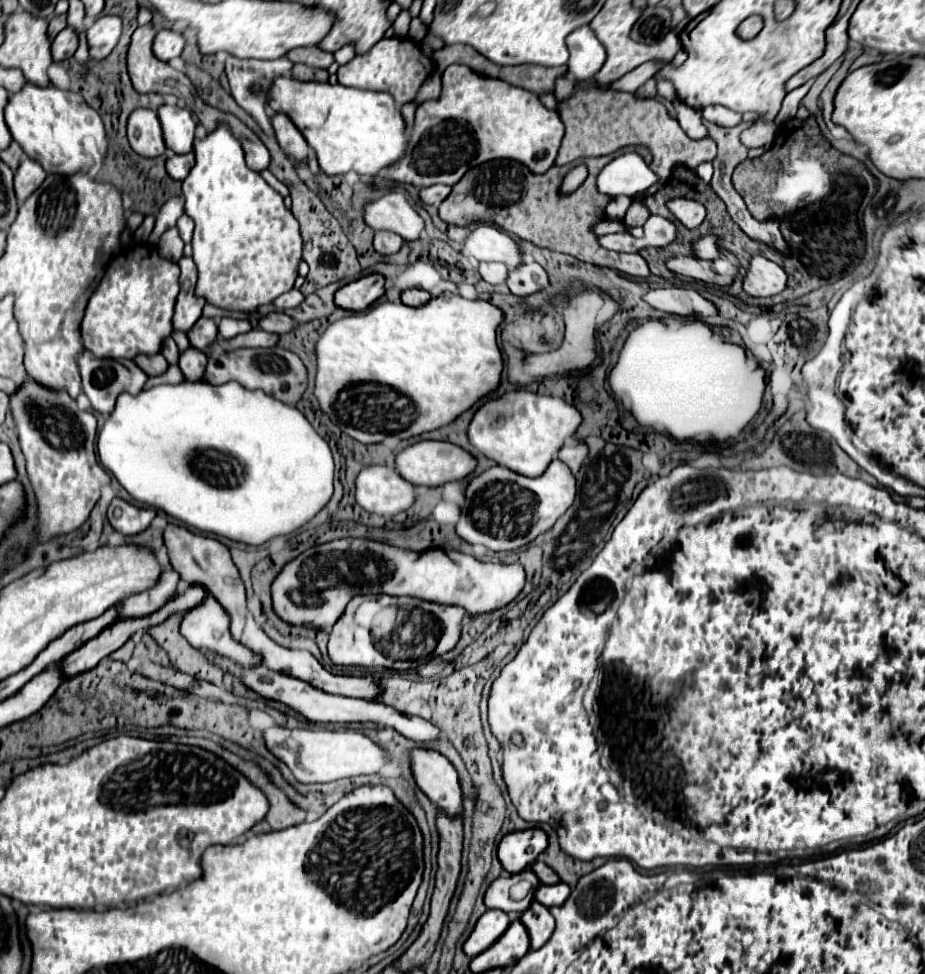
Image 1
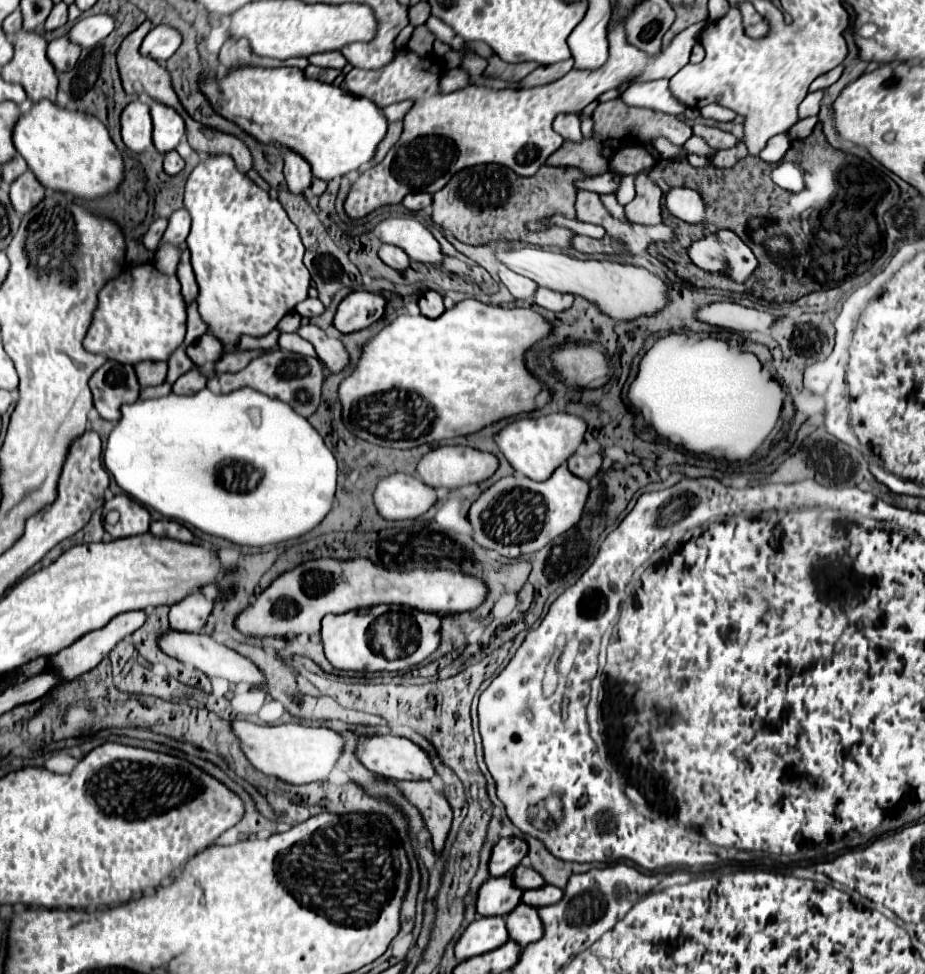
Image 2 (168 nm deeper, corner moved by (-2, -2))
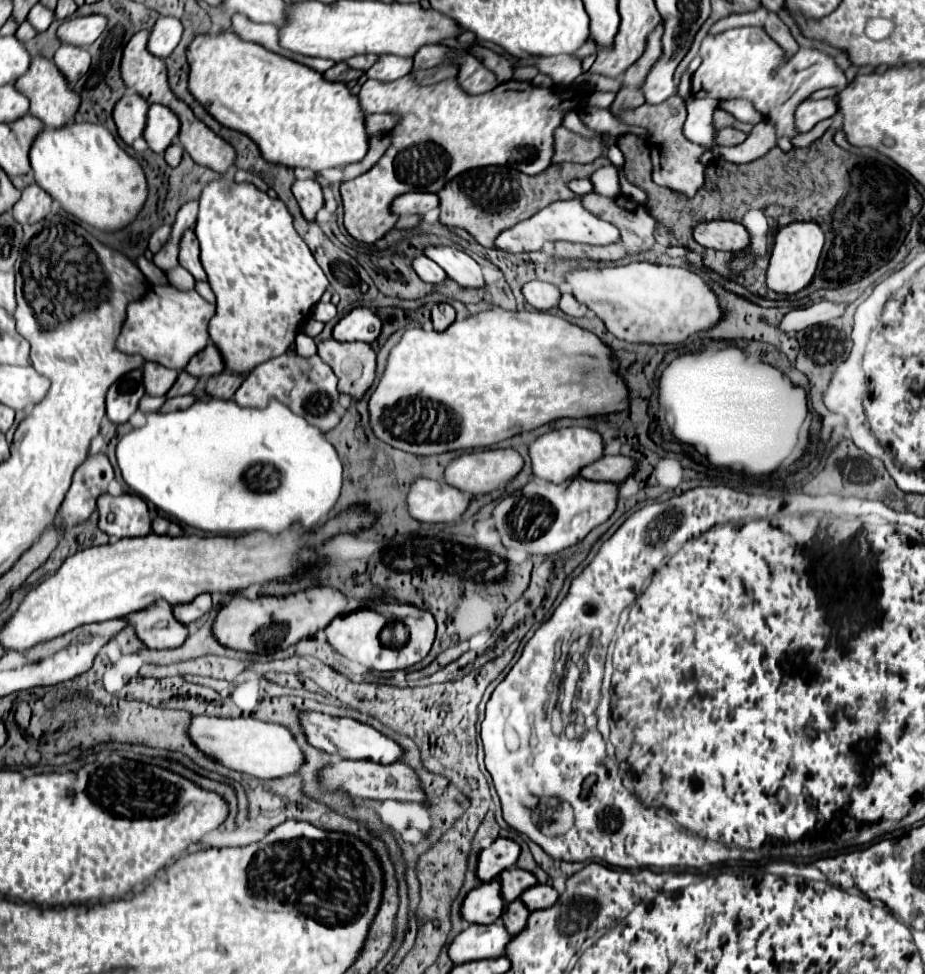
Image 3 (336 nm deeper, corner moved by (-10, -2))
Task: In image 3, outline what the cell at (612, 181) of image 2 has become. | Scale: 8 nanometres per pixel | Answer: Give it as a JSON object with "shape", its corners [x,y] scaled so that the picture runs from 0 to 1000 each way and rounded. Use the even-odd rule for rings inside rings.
{"shape":[[[622,184],[622,186],[615,186],[613,192],[615,192],[622,200],[632,200],[632,198],[637,198],[637,196],[641,194],[641,190],[639,190],[637,184]]]}

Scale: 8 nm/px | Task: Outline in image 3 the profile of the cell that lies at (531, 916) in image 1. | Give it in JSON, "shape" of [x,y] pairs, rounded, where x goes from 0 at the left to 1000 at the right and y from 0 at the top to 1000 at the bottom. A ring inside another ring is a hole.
{"shape":[[[557,923],[555,927],[548,927],[548,933],[544,937],[546,939],[542,939],[542,944],[544,944],[544,950],[550,956],[550,960],[565,956],[570,941],[572,941],[572,935],[570,935],[570,931],[565,931],[565,927],[561,923]]]}

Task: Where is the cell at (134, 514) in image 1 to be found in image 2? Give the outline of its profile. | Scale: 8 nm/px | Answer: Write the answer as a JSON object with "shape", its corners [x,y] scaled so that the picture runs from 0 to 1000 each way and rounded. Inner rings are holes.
{"shape":[[[124,508],[114,516],[114,527],[118,527],[120,523],[126,523],[131,527],[129,537],[114,539],[114,545],[122,551],[122,553],[133,553],[133,551],[142,551],[142,549],[152,549],[161,545],[161,537],[163,537],[163,529],[157,521],[152,521],[150,516],[146,516],[144,512],[139,512],[137,508]]]}

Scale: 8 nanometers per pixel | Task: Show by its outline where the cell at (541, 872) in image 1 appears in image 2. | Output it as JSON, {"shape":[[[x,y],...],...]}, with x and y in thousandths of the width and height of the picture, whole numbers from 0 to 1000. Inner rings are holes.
{"shape":[[[561,888],[557,892],[555,902],[557,902],[559,911],[563,911],[563,913],[583,913],[589,909],[589,902],[576,890],[565,890],[565,888]]]}

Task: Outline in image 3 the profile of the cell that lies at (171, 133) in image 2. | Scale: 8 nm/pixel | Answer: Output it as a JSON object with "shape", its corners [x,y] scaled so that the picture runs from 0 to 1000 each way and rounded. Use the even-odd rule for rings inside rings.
{"shape":[[[174,108],[161,110],[159,126],[155,134],[155,143],[159,145],[161,153],[165,153],[168,157],[176,157],[191,141],[191,134],[194,134],[191,118],[187,118],[181,110]]]}

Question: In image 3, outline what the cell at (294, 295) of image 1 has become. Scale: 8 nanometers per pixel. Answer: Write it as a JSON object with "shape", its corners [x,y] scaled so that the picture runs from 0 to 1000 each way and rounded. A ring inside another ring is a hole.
{"shape":[[[343,311],[341,317],[338,317],[338,325],[347,332],[358,330],[362,323],[364,323],[364,317],[362,317],[360,311]]]}

